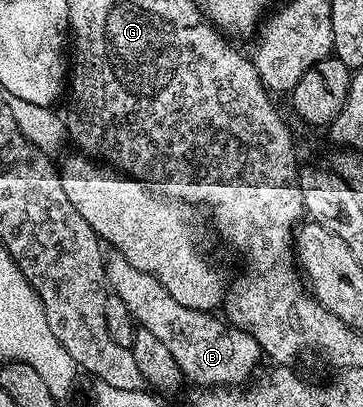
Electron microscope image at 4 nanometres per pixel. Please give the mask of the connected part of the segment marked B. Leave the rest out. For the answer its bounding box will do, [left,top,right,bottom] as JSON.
[105,253,261,387]

